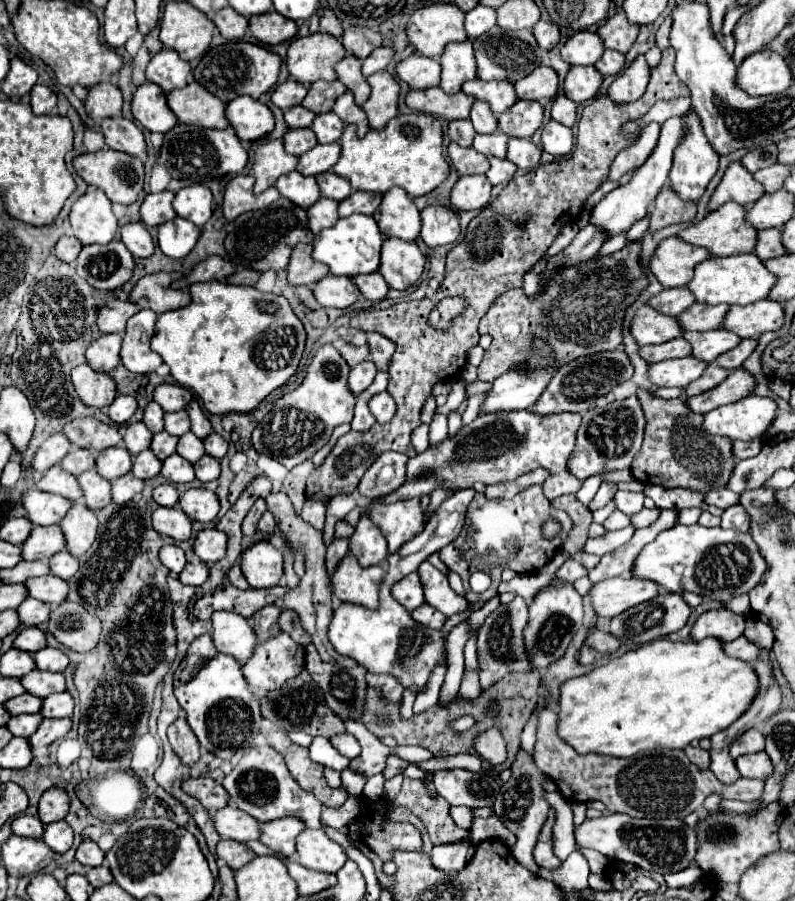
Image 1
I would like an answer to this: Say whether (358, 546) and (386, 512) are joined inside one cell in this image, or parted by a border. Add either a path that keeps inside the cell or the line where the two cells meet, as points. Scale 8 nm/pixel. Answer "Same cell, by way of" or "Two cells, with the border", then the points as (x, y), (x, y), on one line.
Two cells, with the border (362, 514), (366, 514), (366, 516), (368, 516), (368, 518), (381, 530), (381, 533), (384, 535), (384, 538), (386, 539), (389, 553)

